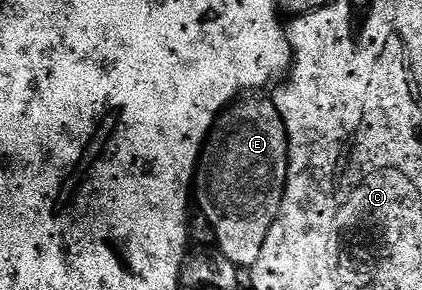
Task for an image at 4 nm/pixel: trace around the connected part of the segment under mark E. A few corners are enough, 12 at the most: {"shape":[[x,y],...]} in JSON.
{"shape":[[275,100],[221,113],[194,178],[215,244],[262,255],[288,136]]}

